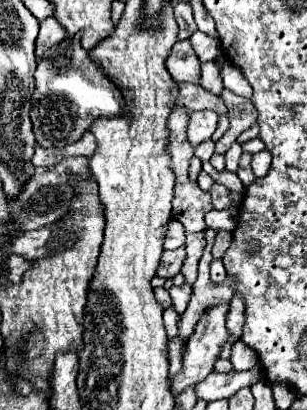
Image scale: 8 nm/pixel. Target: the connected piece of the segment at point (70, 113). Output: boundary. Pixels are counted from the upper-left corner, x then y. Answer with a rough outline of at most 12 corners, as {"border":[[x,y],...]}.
{"border":[[55,45],[35,71],[33,133],[75,143],[121,93],[81,45]]}

